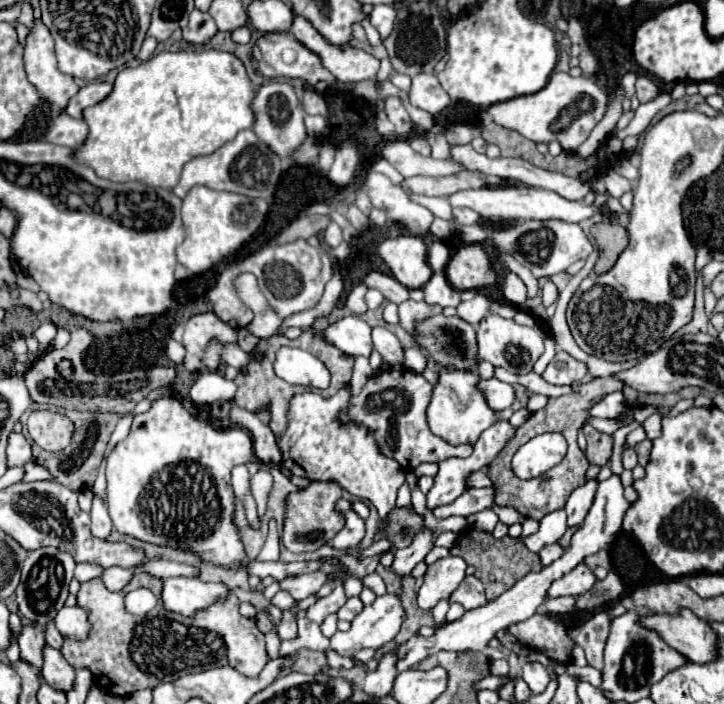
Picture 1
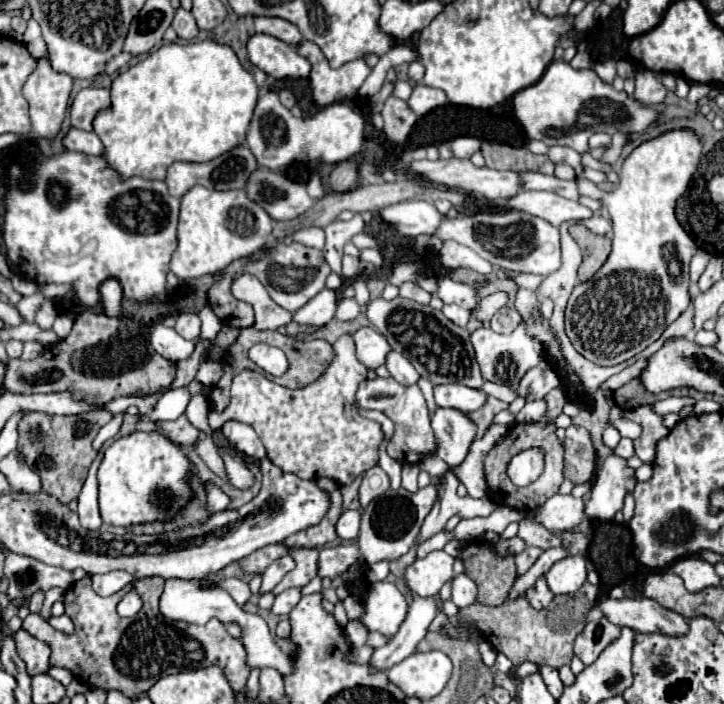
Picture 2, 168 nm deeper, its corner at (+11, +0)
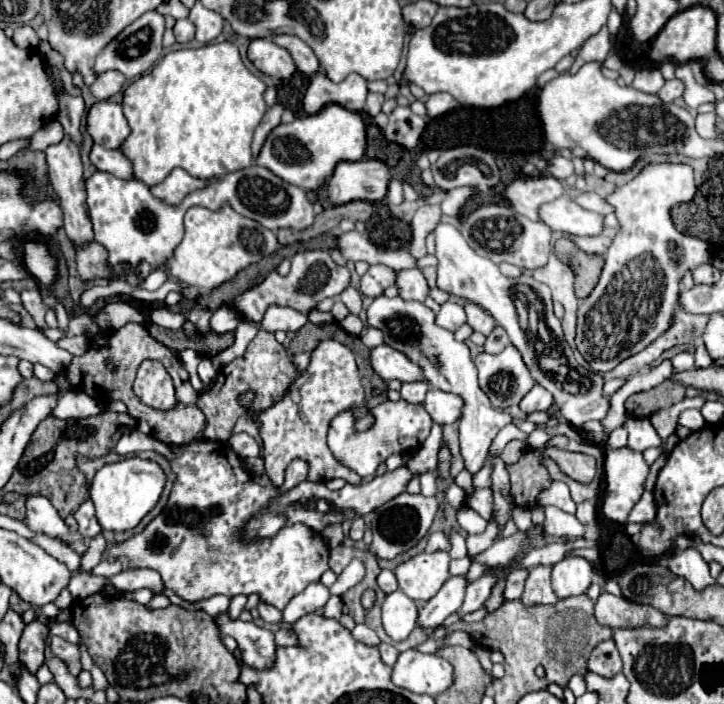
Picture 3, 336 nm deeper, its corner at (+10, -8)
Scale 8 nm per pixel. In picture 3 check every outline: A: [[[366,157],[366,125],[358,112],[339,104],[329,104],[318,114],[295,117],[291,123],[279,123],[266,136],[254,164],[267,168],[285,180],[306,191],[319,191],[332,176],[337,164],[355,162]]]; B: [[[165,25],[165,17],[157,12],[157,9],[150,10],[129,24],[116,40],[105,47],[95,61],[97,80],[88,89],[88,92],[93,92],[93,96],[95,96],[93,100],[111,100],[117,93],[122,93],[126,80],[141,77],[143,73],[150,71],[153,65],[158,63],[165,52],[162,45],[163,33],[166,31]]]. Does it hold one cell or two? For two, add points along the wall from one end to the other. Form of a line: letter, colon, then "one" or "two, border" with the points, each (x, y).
A: one
B: two, border (97, 75), (107, 69), (117, 69), (128, 78)

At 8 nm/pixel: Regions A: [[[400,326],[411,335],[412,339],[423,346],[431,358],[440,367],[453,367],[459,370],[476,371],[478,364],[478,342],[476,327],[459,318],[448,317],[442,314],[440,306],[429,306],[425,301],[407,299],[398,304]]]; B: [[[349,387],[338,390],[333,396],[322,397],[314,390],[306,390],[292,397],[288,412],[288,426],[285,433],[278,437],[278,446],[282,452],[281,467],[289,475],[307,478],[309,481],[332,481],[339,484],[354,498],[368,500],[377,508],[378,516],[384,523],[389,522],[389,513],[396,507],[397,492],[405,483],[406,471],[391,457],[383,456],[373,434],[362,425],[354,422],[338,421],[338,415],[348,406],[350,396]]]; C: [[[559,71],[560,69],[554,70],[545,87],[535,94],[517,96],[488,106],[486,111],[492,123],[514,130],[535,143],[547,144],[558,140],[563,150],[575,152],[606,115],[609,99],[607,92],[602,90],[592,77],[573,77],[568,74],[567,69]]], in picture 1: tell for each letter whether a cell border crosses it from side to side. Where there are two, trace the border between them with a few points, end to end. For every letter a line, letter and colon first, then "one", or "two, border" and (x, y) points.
A: two, border (441, 314), (432, 315), (424, 319), (415, 328), (417, 332), (416, 341)
B: one
C: one

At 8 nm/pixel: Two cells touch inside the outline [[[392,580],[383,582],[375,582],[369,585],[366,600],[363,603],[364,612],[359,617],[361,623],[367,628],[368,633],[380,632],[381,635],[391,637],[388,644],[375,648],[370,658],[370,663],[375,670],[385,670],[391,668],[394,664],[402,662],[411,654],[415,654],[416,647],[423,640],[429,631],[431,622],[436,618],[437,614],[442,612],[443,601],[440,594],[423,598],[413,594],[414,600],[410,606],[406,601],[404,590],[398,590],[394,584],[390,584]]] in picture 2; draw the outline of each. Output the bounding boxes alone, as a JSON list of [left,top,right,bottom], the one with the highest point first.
[[359,580,409,637],[370,594,443,670]]

